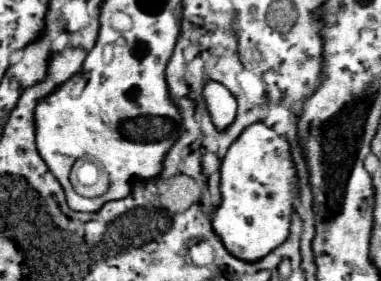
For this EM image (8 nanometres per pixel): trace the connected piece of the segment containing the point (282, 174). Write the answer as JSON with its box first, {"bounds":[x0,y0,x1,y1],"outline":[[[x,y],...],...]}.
{"bounds":[212,122,298,262],"outline":[[[254,122],[230,146],[226,158],[222,160],[220,174],[222,174],[222,180],[220,180],[222,204],[218,206],[218,210],[212,216],[214,232],[222,238],[224,246],[228,248],[230,254],[234,254],[242,260],[248,260],[248,262],[260,260],[262,256],[266,256],[268,252],[278,248],[288,238],[290,218],[292,218],[292,212],[296,210],[292,184],[298,180],[298,176],[296,176],[296,166],[294,166],[294,160],[290,154],[290,144],[274,128],[266,126],[264,122]]]}

